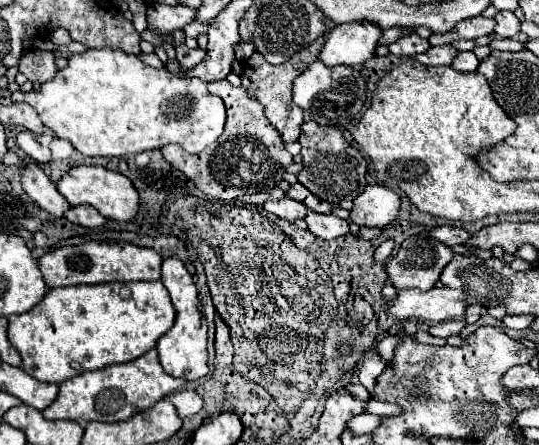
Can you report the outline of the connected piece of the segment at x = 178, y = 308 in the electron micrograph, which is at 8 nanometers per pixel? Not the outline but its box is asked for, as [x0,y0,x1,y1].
[157,258,207,380]

